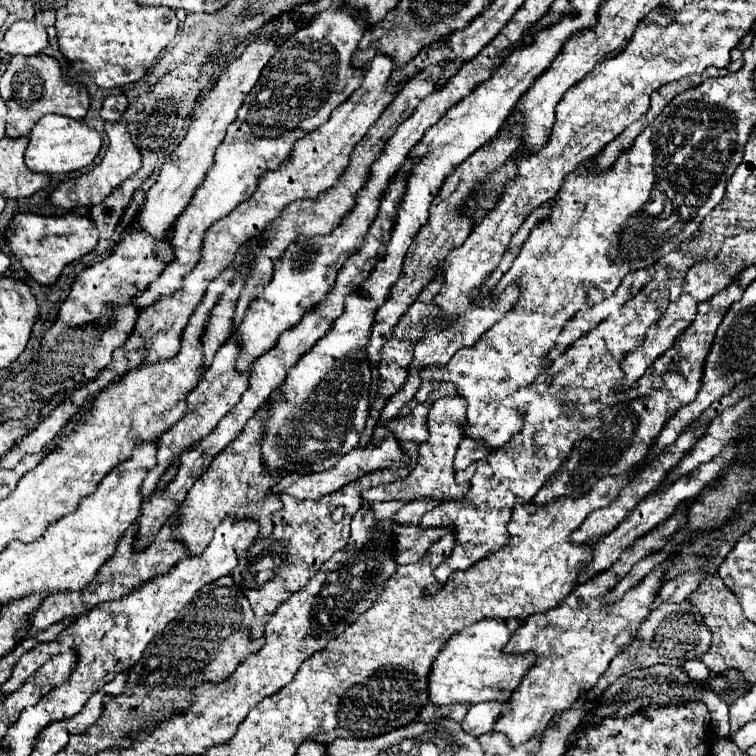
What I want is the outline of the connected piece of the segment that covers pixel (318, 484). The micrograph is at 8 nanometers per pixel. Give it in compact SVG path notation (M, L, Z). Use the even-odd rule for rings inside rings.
M389 433L377 447L353 449L353 453L347 453L345 457L341 457L341 461L339 461L337 465L333 465L331 469L327 469L327 471L321 471L321 473L309 473L309 475L297 475L297 473L285 475L285 477L281 479L283 483L277 485L275 489L285 491L285 493L293 495L295 499L311 499L311 501L319 501L321 497L335 493L335 491L341 489L343 485L353 483L353 481L357 481L359 477L363 477L363 475L367 475L367 473L373 473L373 471L379 471L379 469L391 469L391 467L397 467L397 469L405 467L405 451L401 449L397 437Z

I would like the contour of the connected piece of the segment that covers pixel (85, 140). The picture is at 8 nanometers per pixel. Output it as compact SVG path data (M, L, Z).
M45 115L41 117L31 135L29 135L29 147L25 151L25 163L35 173L71 173L79 171L87 165L91 165L101 149L101 135L93 129L89 129L85 123L61 117L61 115Z

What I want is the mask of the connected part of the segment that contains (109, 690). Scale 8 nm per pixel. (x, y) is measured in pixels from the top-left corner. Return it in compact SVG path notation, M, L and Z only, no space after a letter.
M121 673L121 675L117 675L111 683L107 683L107 685L103 687L103 693L105 693L105 695L121 695L123 689L125 689L125 683L127 683L127 673Z

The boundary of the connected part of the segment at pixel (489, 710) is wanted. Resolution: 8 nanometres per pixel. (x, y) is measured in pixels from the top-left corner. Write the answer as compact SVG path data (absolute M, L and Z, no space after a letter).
M493 701L493 703L481 703L481 705L473 705L469 707L465 719L461 721L461 727L467 733L473 733L475 737L489 733L493 729L493 723L497 721L497 717L501 715L505 703Z

